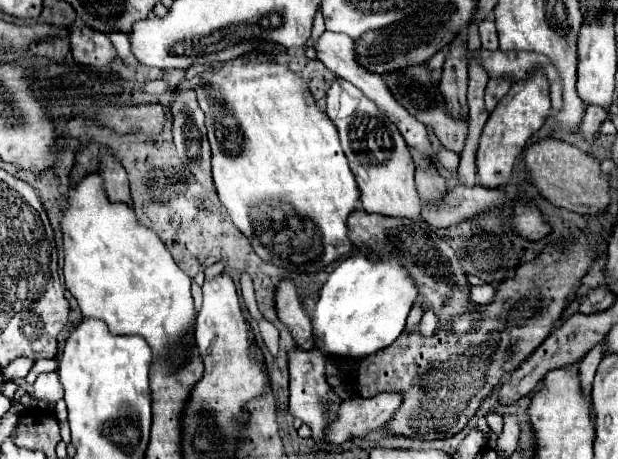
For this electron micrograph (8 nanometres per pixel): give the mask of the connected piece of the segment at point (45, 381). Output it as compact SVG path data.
M42 373L34 385L26 385L26 393L36 397L36 399L42 399L42 401L48 401L50 403L50 413L54 413L54 405L56 401L60 401L64 397L64 389L58 381L58 373Z

